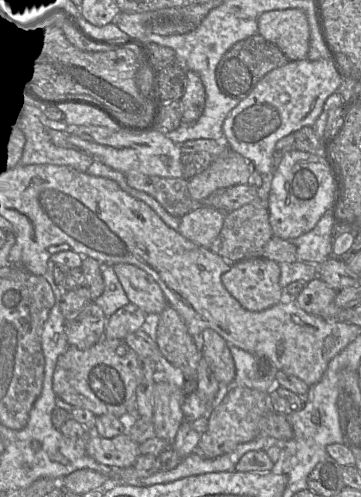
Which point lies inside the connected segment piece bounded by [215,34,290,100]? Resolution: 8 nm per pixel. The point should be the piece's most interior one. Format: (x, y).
(239, 70)

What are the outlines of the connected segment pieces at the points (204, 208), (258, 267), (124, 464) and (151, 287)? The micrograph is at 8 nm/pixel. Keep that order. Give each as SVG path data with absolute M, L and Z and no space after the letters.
M205 204L180 219L178 232L193 243L210 248L223 227L225 213Z
M265 258L236 262L225 272L221 281L226 290L246 310L260 312L280 303L280 265Z
M88 431L86 452L95 461L113 468L128 468L140 456L138 443L126 433L113 438L103 438Z
M116 264L111 267L129 301L147 315L158 316L167 307L162 289L146 271L132 264Z

